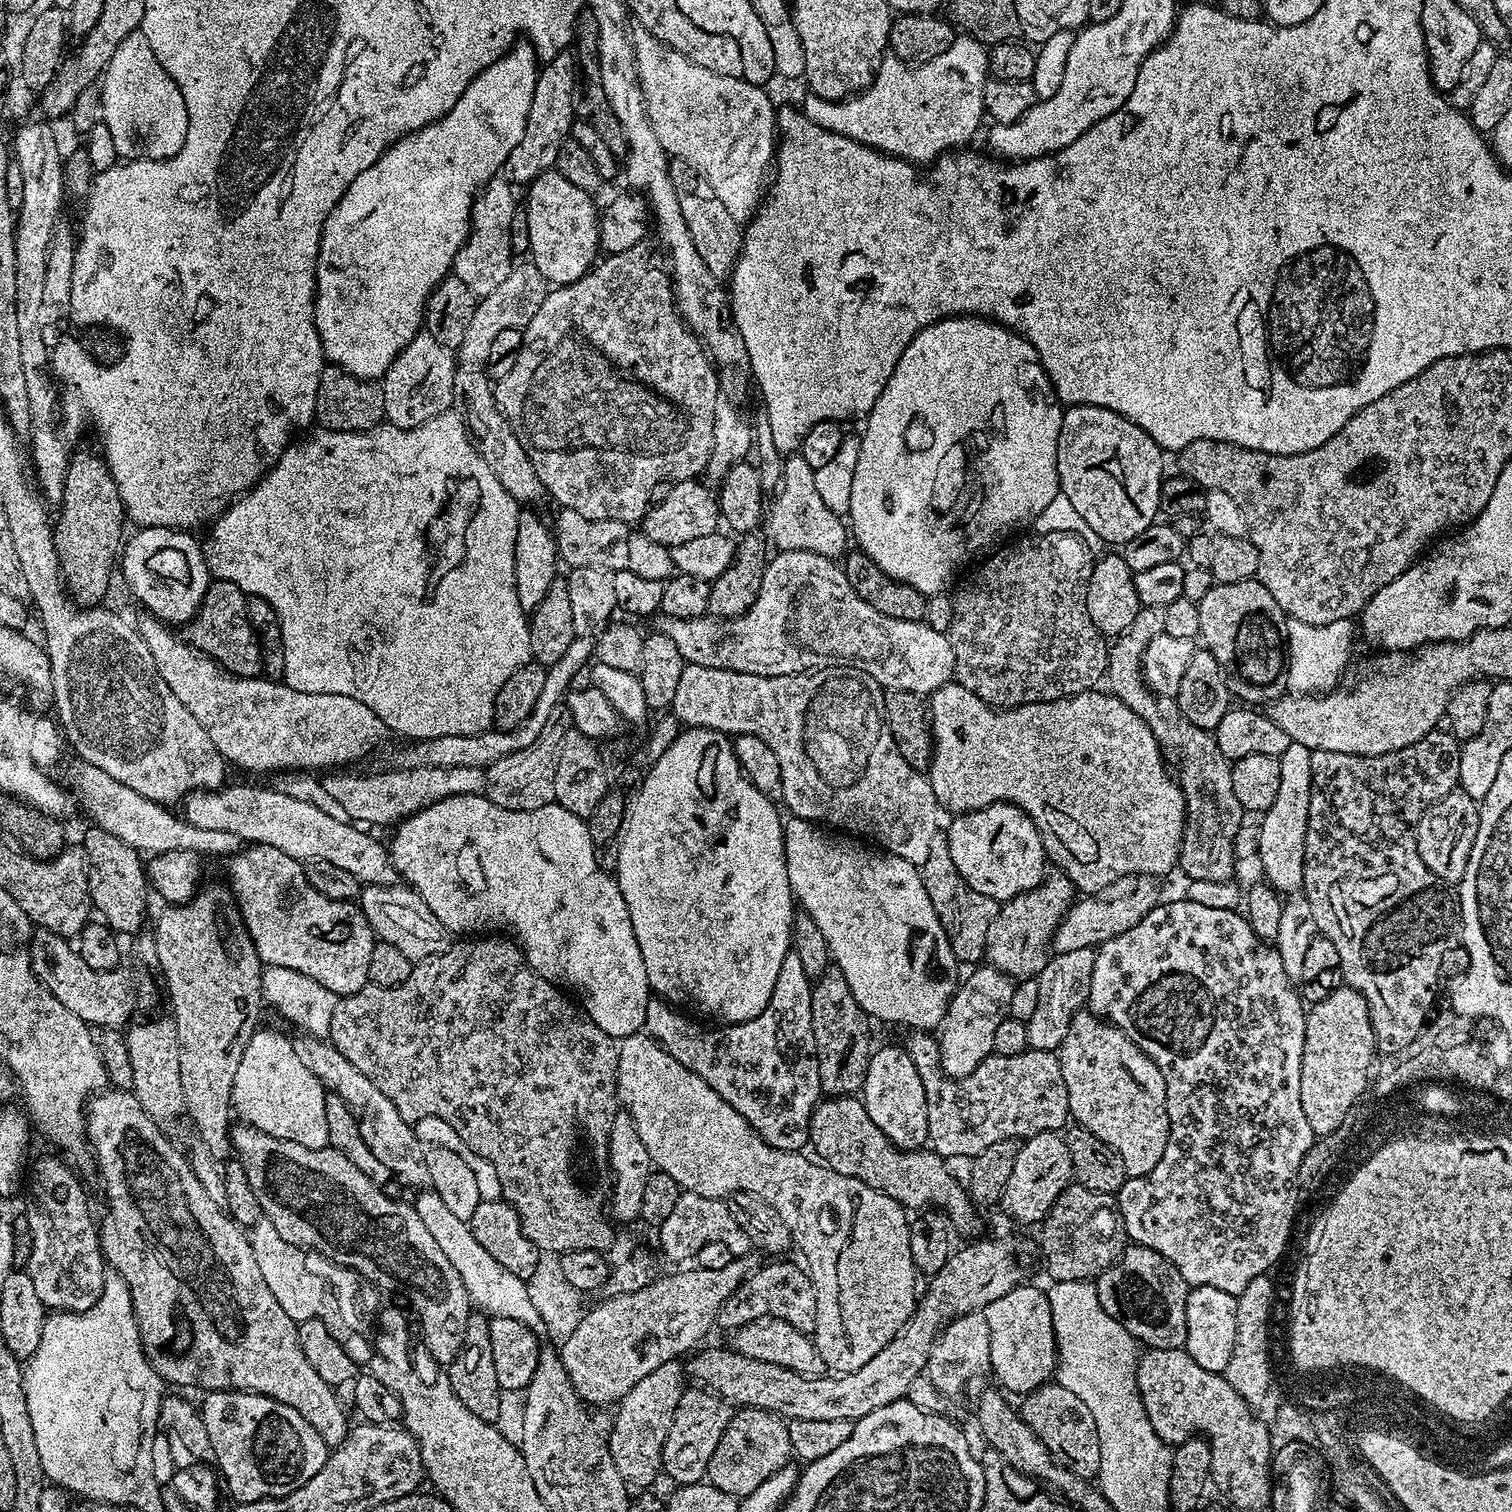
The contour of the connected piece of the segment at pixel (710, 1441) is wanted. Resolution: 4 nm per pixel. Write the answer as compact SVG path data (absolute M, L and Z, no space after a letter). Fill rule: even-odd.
M692 1386L670 1416L668 1436L664 1439L663 1450L660 1451L663 1475L668 1475L676 1486L701 1483L705 1479L708 1462L718 1446L720 1435L733 1415L733 1409L717 1399L711 1391Z

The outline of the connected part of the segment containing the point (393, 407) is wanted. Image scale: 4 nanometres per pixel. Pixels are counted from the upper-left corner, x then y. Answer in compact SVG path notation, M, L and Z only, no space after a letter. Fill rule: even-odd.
M421 331L396 356L382 378L384 420L394 428L417 428L453 407L458 360L449 349L438 346L428 331Z

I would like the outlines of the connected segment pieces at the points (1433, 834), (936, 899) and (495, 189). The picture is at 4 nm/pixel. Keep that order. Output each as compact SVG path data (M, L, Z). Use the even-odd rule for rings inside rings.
M1457 786L1446 798L1434 802L1422 814L1416 827L1416 845L1422 862L1441 882L1448 886L1459 885L1462 874L1466 874L1466 862L1478 834L1480 810L1477 801L1470 798Z
M937 834L934 842L930 842L930 855L922 866L922 875L930 902L934 902L934 910L940 915L942 926L948 932L950 950L954 950L961 965L979 965L984 960L986 930L990 930L990 922L994 922L994 914L998 914L1000 904L986 898L986 894L978 894L961 878L954 866L954 858L950 858L947 835Z
M493 178L484 185L472 203L468 239L460 247L452 263L455 279L467 284L478 298L490 295L514 267L511 231L514 227L512 215L516 212L516 196L512 192L515 192L513 185L503 178Z

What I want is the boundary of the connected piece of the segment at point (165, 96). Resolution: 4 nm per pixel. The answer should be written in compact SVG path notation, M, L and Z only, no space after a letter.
M139 30L126 34L126 38L118 42L98 81L98 88L101 88L98 93L99 119L106 130L110 130L111 137L120 136L120 144L114 144L116 152L124 148L124 136L132 136L132 132L136 132L136 136L144 136L144 132L148 132L148 136L180 136L180 132L168 132L168 128L176 128L172 116L176 116L176 96L180 91L166 70L162 70L158 58L154 58L154 50L150 50L150 42L144 40Z

